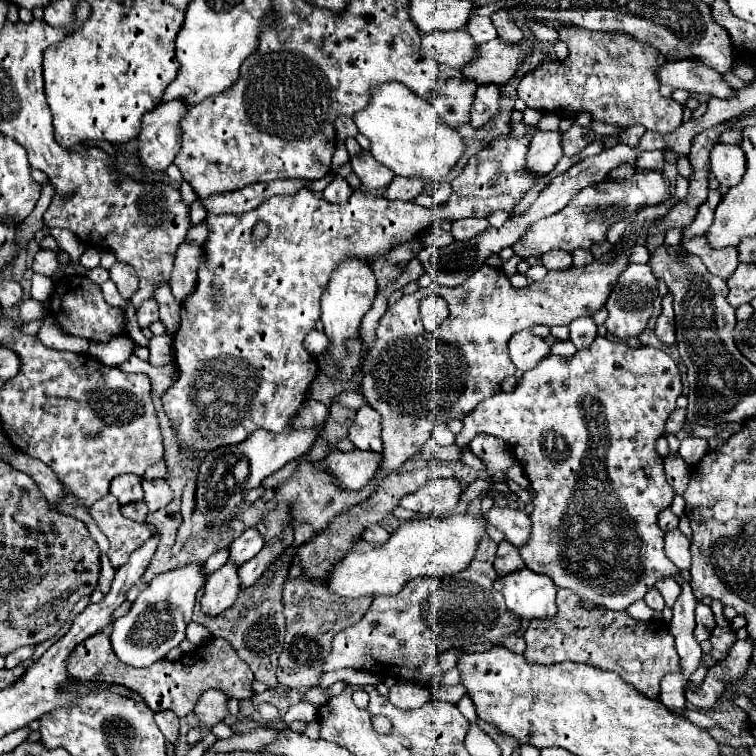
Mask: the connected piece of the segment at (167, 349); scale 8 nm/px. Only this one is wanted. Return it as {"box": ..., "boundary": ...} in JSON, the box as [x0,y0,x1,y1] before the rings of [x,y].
{"box":[148,336,174,366],"boundary":[[[154,336],[148,344],[150,358],[148,364],[152,366],[166,366],[174,360],[174,350],[172,350],[172,338],[170,336]]]}

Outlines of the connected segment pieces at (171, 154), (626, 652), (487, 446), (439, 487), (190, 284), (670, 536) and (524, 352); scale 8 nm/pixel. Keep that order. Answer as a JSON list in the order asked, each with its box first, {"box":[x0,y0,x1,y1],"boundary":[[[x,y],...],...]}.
[{"box":[140,98,188,170],"boundary":[[[178,98],[160,104],[154,112],[148,112],[142,118],[140,142],[140,160],[152,170],[166,170],[182,146],[180,120],[186,116],[188,104]]]},{"box":[524,588,680,698],"boundary":[[[558,588],[558,614],[546,620],[532,620],[524,632],[526,652],[530,662],[554,664],[554,662],[582,662],[600,670],[616,672],[624,682],[634,686],[648,698],[658,698],[660,680],[668,672],[678,672],[680,658],[674,648],[674,636],[668,632],[668,624],[642,622],[630,618],[626,612],[612,612],[608,608],[588,608],[582,598],[568,590]]]},{"box":[468,434,518,482],"boundary":[[[478,434],[468,444],[468,448],[472,450],[474,456],[482,460],[484,470],[492,482],[504,482],[506,470],[518,464],[512,446],[508,446],[504,440],[498,440],[496,436],[490,436],[490,434]]]},{"box":[400,480,460,516],"boundary":[[[430,480],[422,490],[402,498],[400,506],[420,516],[446,516],[458,506],[460,494],[460,480]]]},{"box":[170,242,204,302],"boundary":[[[182,242],[182,246],[176,252],[176,262],[174,262],[174,272],[170,280],[172,294],[178,302],[182,302],[190,292],[194,290],[194,278],[196,278],[196,268],[204,256],[204,248]]]},{"box":[666,530,690,570],"boundary":[[[674,530],[674,532],[666,534],[666,556],[680,570],[690,568],[690,540],[680,530]]]},{"box":[508,330,550,372],"boundary":[[[522,330],[510,338],[508,354],[514,366],[526,372],[534,368],[546,354],[550,354],[550,344],[544,338],[534,336],[530,330]]]}]

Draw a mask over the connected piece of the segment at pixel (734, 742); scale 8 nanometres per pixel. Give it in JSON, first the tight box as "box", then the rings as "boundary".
{"box":[708,728,742,748],"boundary":[[[712,728],[712,730],[708,730],[710,732],[710,736],[714,736],[714,740],[718,742],[718,744],[724,744],[724,746],[732,746],[732,748],[740,748],[742,746],[742,740],[740,740],[740,736],[732,736],[728,730],[724,730],[724,728]]]}

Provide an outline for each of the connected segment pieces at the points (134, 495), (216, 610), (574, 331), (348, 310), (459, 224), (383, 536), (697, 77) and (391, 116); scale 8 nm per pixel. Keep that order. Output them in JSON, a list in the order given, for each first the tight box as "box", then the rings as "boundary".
[{"box":[110,474,144,504],"boundary":[[[122,474],[122,476],[116,476],[116,478],[112,480],[110,492],[118,498],[120,504],[138,502],[138,500],[144,498],[144,492],[142,492],[140,482],[142,482],[140,476],[134,476],[134,474]]]},{"box":[200,564,238,618],"boundary":[[[224,564],[212,576],[208,576],[204,584],[204,596],[200,600],[200,608],[206,616],[214,618],[230,608],[238,598],[238,568],[232,564]]]},{"box":[568,316,596,350],"boundary":[[[586,316],[578,318],[568,328],[570,328],[570,342],[578,350],[588,348],[594,342],[594,338],[596,338],[596,324],[594,324],[592,318],[586,318]]]},{"box":[320,260,378,366],"boundary":[[[348,260],[336,268],[322,296],[322,322],[324,322],[324,332],[330,338],[332,346],[328,348],[330,356],[320,358],[320,366],[336,366],[340,360],[348,356],[346,342],[352,338],[360,338],[362,318],[372,308],[376,292],[378,292],[376,276],[372,274],[372,268],[364,260]]]},{"box":[452,218,488,240],"boundary":[[[464,218],[464,220],[456,220],[452,222],[452,236],[456,240],[470,240],[476,234],[484,232],[488,228],[488,220],[486,218]]]},{"box":[362,524,390,542],"boundary":[[[374,524],[374,526],[370,526],[370,528],[364,530],[362,538],[364,538],[366,542],[386,542],[386,540],[390,538],[390,534],[388,534],[380,524]]]},{"box":[658,60,734,98],"boundary":[[[694,60],[666,62],[658,70],[658,82],[662,86],[670,86],[672,90],[688,90],[690,94],[708,94],[716,98],[728,98],[734,94],[718,72]]]},{"box":[354,82,464,184],"boundary":[[[398,82],[376,88],[370,104],[362,112],[354,114],[354,122],[358,130],[370,138],[372,156],[396,176],[422,178],[426,184],[442,184],[464,152],[460,134],[446,128],[442,120],[434,116],[434,108],[430,108],[430,104]]]}]

